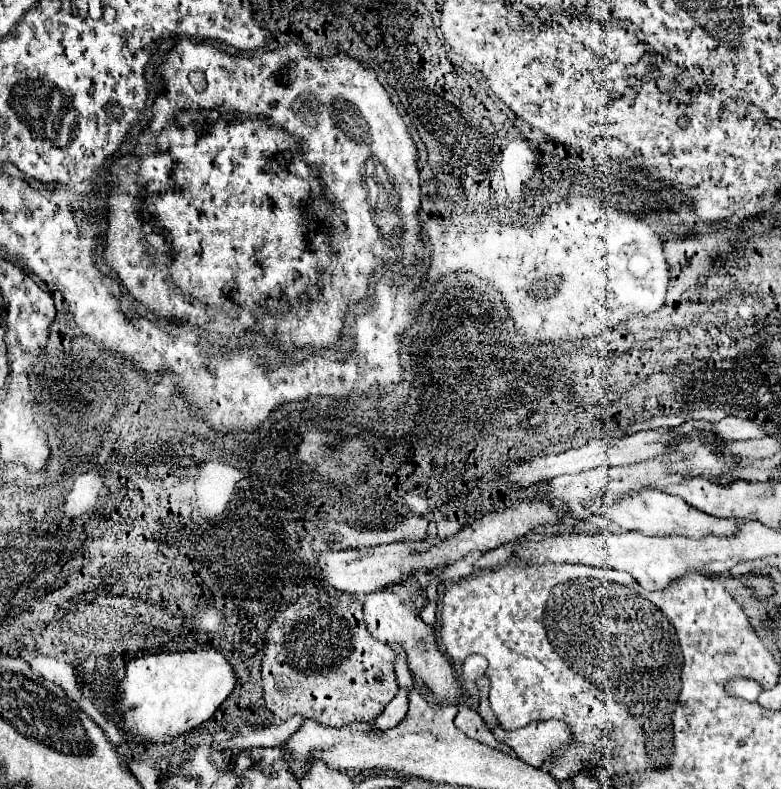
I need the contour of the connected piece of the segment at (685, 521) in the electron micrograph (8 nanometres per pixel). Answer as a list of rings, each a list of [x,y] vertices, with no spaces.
[[[642,490],[640,494],[634,494],[632,498],[628,498],[622,506],[618,516],[610,516],[610,514],[600,514],[600,524],[606,530],[634,530],[646,536],[666,536],[666,534],[682,534],[688,538],[702,538],[706,534],[714,534],[714,536],[730,536],[736,534],[738,530],[738,522],[734,520],[720,520],[714,518],[710,514],[704,514],[692,506],[688,506],[682,498],[678,496],[670,496],[658,490]]]

